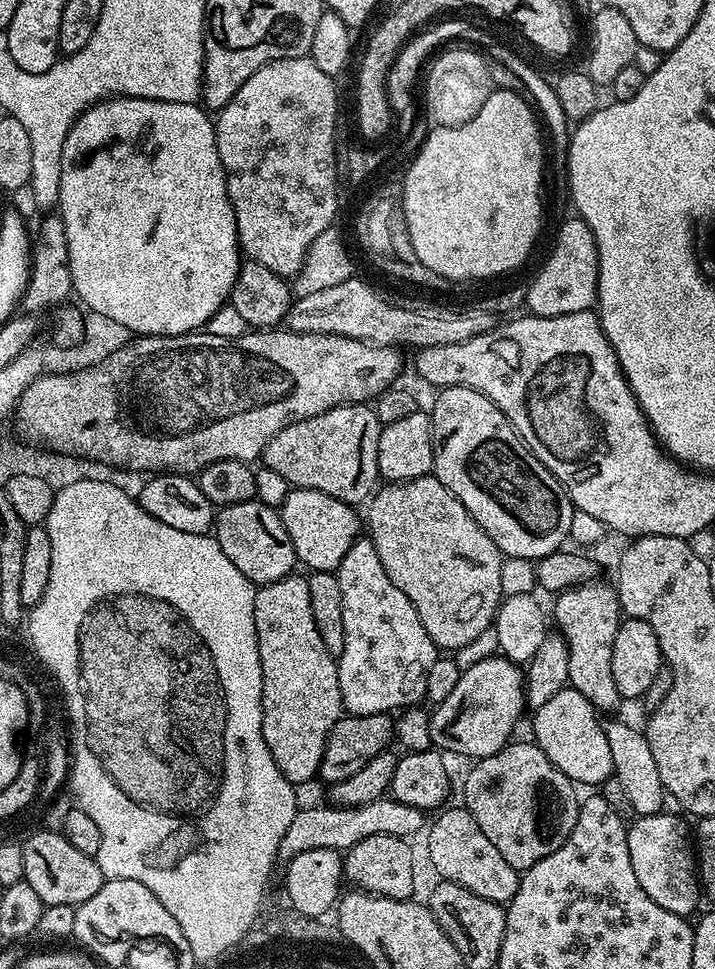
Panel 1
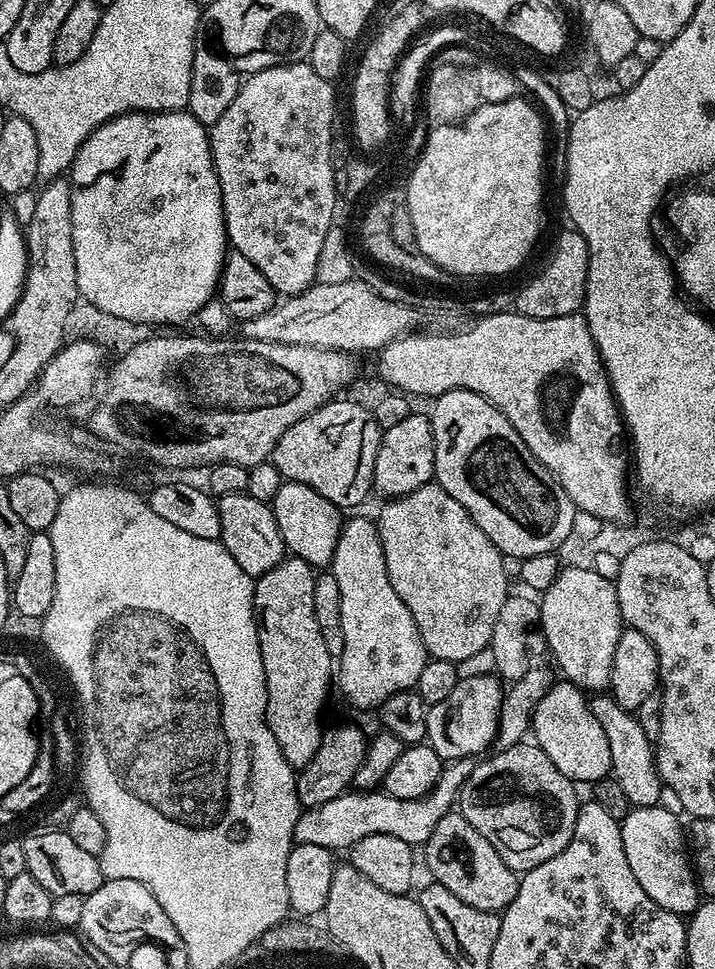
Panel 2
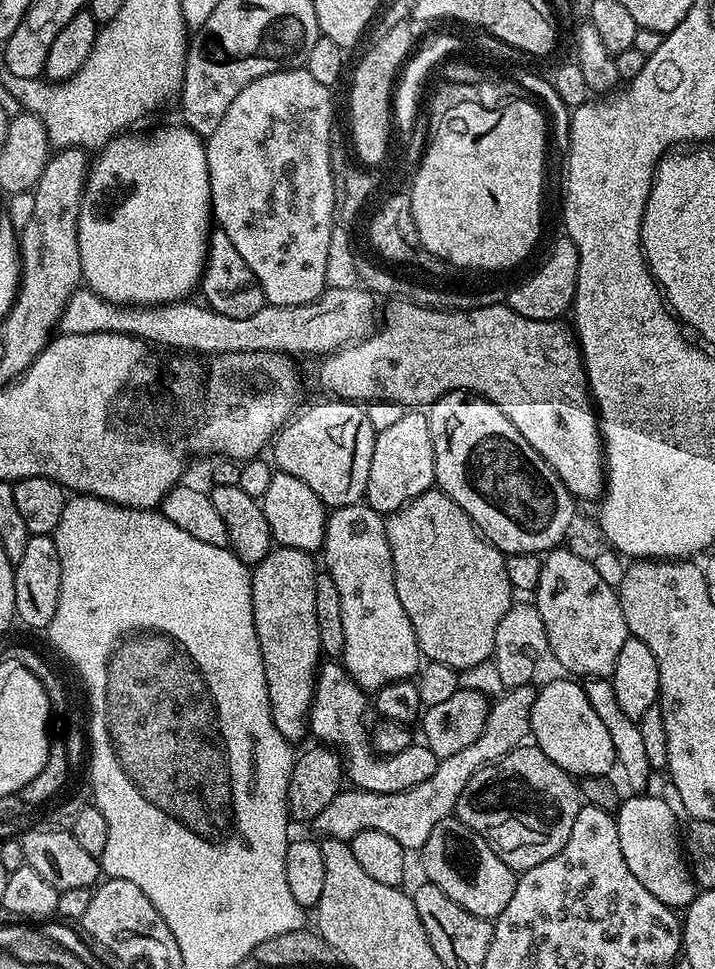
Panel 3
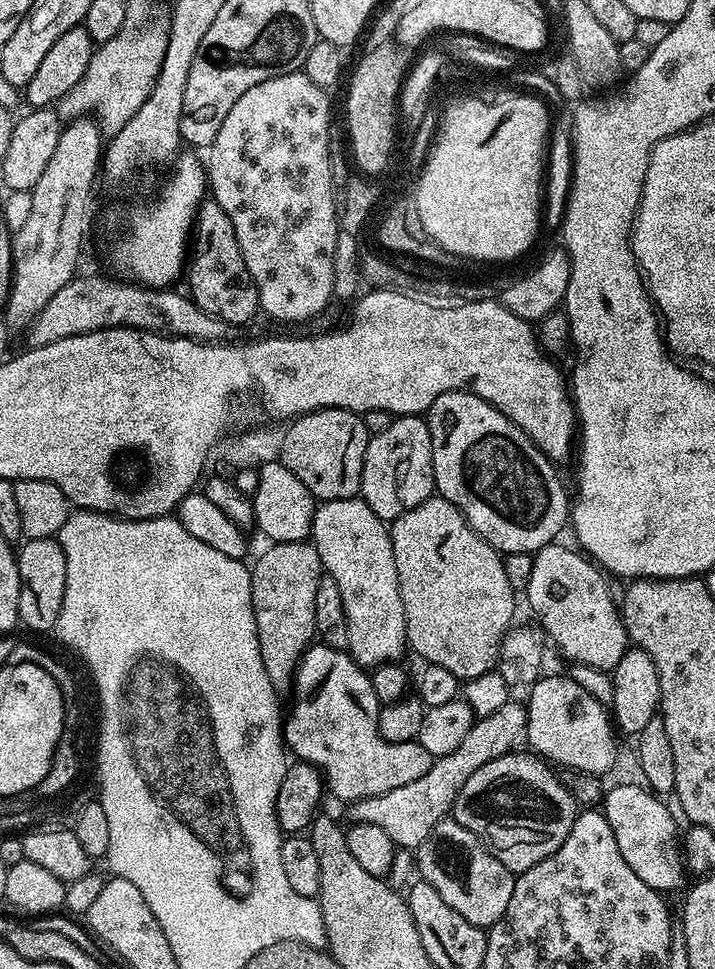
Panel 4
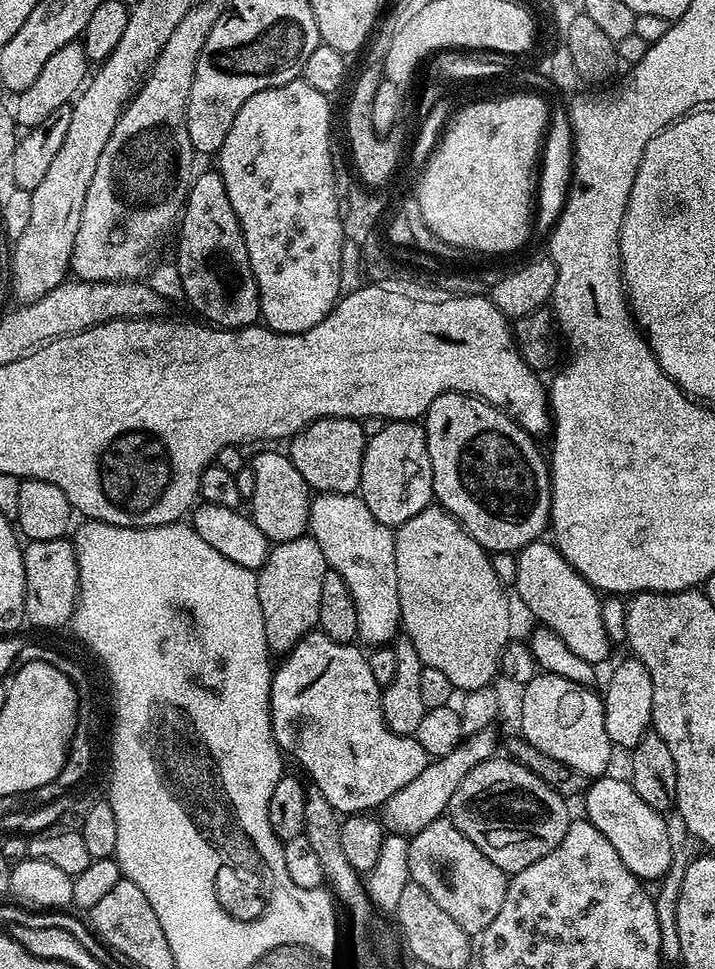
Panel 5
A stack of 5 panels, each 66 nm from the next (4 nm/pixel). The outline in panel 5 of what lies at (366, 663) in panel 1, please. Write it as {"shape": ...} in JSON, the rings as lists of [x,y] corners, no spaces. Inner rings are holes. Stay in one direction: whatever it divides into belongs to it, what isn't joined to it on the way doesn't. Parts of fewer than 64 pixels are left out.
{"shape":[[[322,492],[312,496],[312,505],[308,511],[308,532],[313,540],[318,542],[318,547],[322,549],[322,558],[326,558],[329,569],[337,572],[342,578],[342,582],[346,582],[346,586],[350,590],[350,598],[354,598],[354,610],[358,612],[358,637],[361,641],[365,640],[368,646],[388,646],[395,641],[400,627],[400,607],[398,606],[398,570],[394,566],[394,542],[396,541],[396,533],[393,529],[387,528],[382,522],[378,522],[378,518],[374,518],[374,514],[370,514],[370,506],[366,506],[366,502],[359,494],[334,494],[333,492]]]}

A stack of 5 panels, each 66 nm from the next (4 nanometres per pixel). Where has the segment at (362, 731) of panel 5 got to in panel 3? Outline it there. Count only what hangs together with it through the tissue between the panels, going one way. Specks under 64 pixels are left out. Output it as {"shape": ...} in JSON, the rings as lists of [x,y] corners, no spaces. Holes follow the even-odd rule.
{"shape":[[[340,662],[321,663],[316,673],[316,689],[312,695],[312,709],[308,712],[308,732],[316,735],[321,745],[331,746],[346,761],[346,776],[357,788],[390,794],[410,790],[418,782],[426,782],[434,774],[438,759],[423,743],[413,742],[402,754],[380,756],[371,747],[356,748],[356,716],[370,704],[363,688],[359,688]]]}

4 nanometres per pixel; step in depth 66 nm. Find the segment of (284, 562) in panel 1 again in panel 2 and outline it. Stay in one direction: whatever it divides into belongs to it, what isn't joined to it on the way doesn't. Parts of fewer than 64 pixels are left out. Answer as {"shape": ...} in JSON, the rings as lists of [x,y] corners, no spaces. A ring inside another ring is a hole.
{"shape":[[[239,492],[219,497],[216,500],[216,509],[220,523],[219,541],[230,558],[234,558],[234,562],[238,562],[238,566],[242,566],[248,576],[259,578],[286,559],[282,534],[278,534],[278,522],[274,522],[274,514],[269,505],[258,502],[258,498],[247,492]]]}

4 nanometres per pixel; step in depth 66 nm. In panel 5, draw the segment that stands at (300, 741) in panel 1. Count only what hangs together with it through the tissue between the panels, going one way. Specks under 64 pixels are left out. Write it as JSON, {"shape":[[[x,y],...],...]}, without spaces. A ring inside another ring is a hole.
{"shape":[[[305,534],[269,547],[267,562],[256,572],[258,606],[262,608],[269,653],[287,654],[307,632],[317,627],[322,578],[329,571],[326,558],[322,558],[322,549],[311,535]]]}

